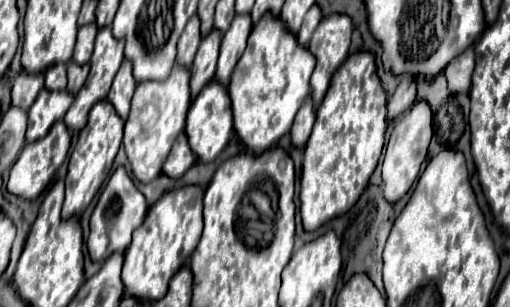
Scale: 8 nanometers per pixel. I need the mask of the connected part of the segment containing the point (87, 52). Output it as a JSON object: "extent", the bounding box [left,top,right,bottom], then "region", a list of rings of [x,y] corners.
{"extent":[73,23,97,65],"region":[[[89,23],[89,25],[79,27],[77,45],[75,45],[75,53],[73,53],[73,61],[77,61],[79,65],[83,65],[83,63],[89,61],[89,57],[91,57],[91,53],[93,53],[95,35],[97,35],[97,25],[95,25],[95,23]]]}

